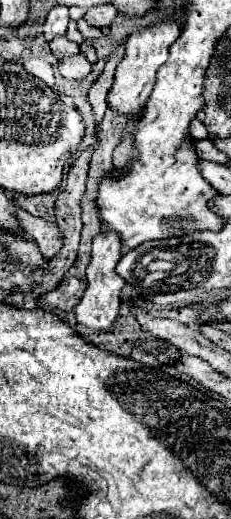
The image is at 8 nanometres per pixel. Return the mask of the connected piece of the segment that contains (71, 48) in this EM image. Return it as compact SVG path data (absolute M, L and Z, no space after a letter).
M55 36L49 46L57 58L61 58L65 54L77 54L79 52L79 46L75 42L71 42L67 36Z

